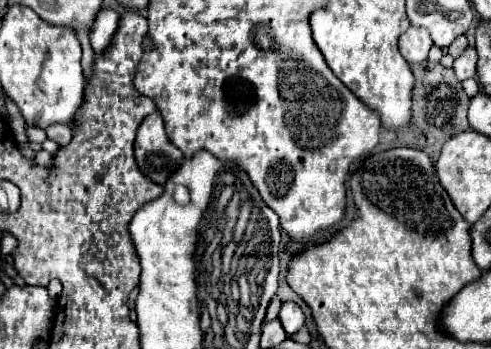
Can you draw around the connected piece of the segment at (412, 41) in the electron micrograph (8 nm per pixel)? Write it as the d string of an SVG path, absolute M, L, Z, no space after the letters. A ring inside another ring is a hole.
M412 25L402 37L400 37L400 53L408 63L420 63L428 59L428 51L432 47L432 37L426 31L426 27Z

